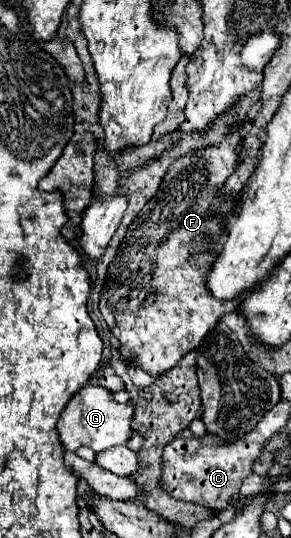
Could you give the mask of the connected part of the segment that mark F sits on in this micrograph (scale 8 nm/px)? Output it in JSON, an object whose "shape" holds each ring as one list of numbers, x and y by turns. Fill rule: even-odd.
{"shape":[[234,124,218,146,206,146,200,152,180,156,166,176,154,198,146,202,136,220,130,224,116,258,108,266,108,276,100,296,100,312,120,342,122,356,132,356,154,378,174,368,180,356,194,350,200,340,230,312,230,300,216,300,206,288,208,274,218,258,218,246,228,236,228,226,238,218,238,198,222,196,226,178,238,166,238,148,242,146,240,126]]}

